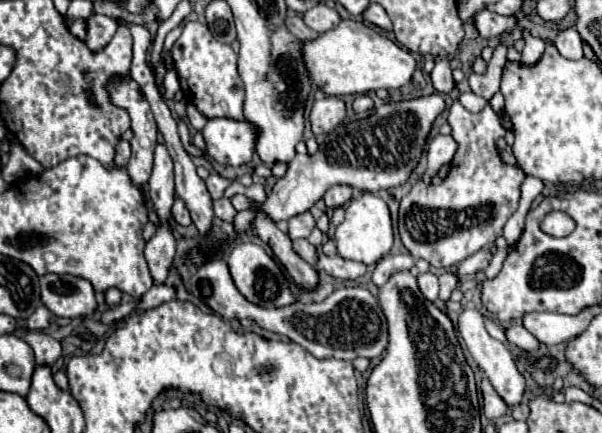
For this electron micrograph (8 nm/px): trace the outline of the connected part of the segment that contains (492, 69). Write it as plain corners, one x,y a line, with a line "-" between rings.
499,45
495,51
493,51
493,59
489,61
487,65
487,71
485,73
473,73
469,75
469,85
473,89
475,95
483,97
483,99
491,99
495,93
499,93
499,81
503,77
503,65
507,63
507,47

